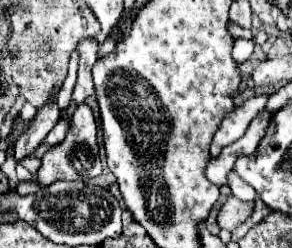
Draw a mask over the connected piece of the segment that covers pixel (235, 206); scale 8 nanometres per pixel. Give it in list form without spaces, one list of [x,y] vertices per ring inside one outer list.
[[[230,197],[224,207],[220,209],[220,215],[218,215],[218,225],[222,229],[234,229],[236,225],[240,225],[250,213],[252,213],[252,205],[254,203],[244,203],[236,197]]]

